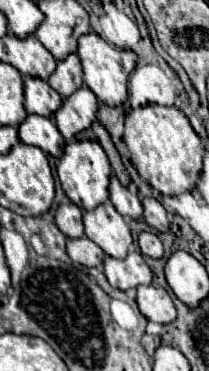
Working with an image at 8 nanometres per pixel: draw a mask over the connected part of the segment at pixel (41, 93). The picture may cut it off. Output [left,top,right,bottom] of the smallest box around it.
[24,78,62,118]

